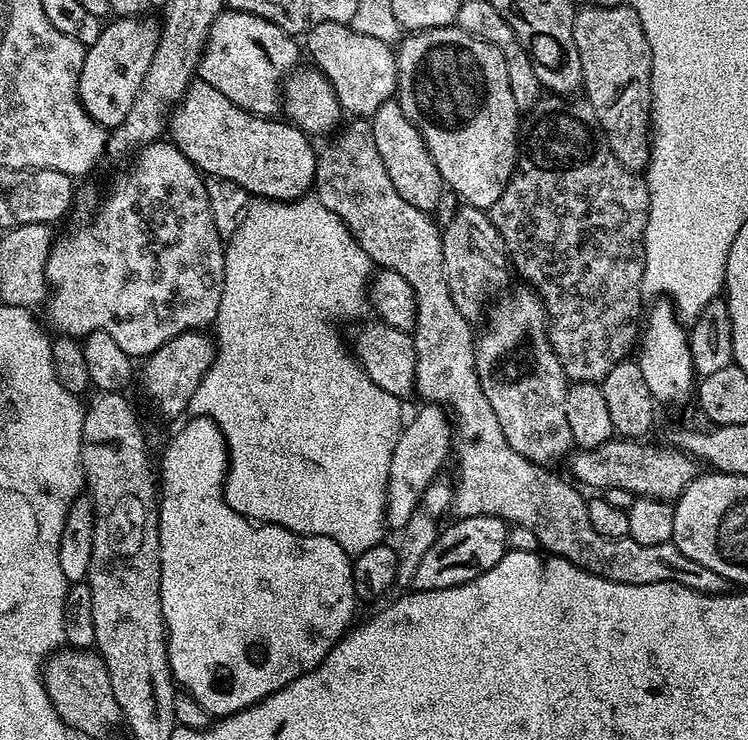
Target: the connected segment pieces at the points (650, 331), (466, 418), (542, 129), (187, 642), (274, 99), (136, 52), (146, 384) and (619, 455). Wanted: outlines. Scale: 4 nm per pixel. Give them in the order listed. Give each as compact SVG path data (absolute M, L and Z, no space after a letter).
M671 303L653 304L656 305L653 308L651 305L647 309L646 327L638 344L638 363L642 370L642 378L646 378L646 386L650 386L650 394L657 405L684 404L691 396L693 399L694 385L698 380L696 371L692 369L688 332L685 325L678 319Z
M356 118L351 121L353 124L349 128L341 127L339 131L331 137L333 139L323 149L319 149L316 158L316 182L314 185L314 195L316 199L322 202L322 206L326 206L326 210L330 210L334 214L338 214L338 218L342 218L342 222L352 232L352 236L362 246L362 250L366 250L366 254L371 258L373 265L380 268L389 268L398 274L402 274L402 278L406 278L406 282L410 282L410 286L416 295L416 331L411 333L412 341L416 347L416 391L417 397L421 396L421 401L431 402L443 406L450 413L451 419L454 421L454 460L456 456L456 480L454 479L454 491L452 493L452 507L451 511L457 517L462 516L496 516L499 520L503 520L512 526L519 526L526 530L531 530L534 533L534 538L538 538L541 549L545 553L561 556L570 561L574 566L585 568L592 576L601 576L607 580L613 580L619 584L649 584L650 582L674 582L681 584L687 588L692 588L696 592L702 594L710 594L711 596L718 596L730 588L730 582L726 578L722 578L722 574L714 574L714 570L709 570L706 566L701 566L699 562L694 562L694 558L686 558L686 554L682 554L682 550L678 550L678 546L674 543L659 544L658 546L642 546L642 542L634 542L629 540L627 536L618 538L617 540L608 540L602 534L598 534L598 530L594 530L594 526L590 526L590 518L588 517L588 500L585 493L581 491L575 483L563 480L560 476L555 476L552 470L539 464L534 464L526 459L522 454L518 454L518 450L514 450L510 446L510 442L506 442L506 434L502 434L502 425L498 422L497 416L494 414L494 409L490 407L490 402L486 398L486 394L482 394L482 386L480 379L476 373L476 341L477 337L472 336L473 325L470 321L460 313L458 306L454 306L454 298L450 294L450 286L446 282L446 274L444 273L444 255L442 254L442 246L444 241L442 239L441 229L436 228L436 224L432 221L433 217L427 212L418 210L414 206L410 206L410 202L406 202L406 198L402 198L402 194L398 194L394 182L390 182L390 174L386 174L386 165L382 162L382 154L378 154L378 146L374 146L374 134L372 133L372 125L367 119Z
M555 94L541 95L539 102L527 113L528 125L523 125L522 139L518 144L516 154L516 168L512 171L510 182L506 190L502 190L502 198L494 202L494 206L487 209L504 250L508 254L511 267L521 276L523 283L539 296L544 304L544 314L548 325L548 341L552 343L554 354L564 375L569 381L577 384L594 384L603 382L606 374L614 370L624 360L633 355L638 344L638 337L642 332L642 313L645 311L646 293L644 290L644 235L646 222L650 210L650 194L648 181L643 175L631 172L618 158L614 158L614 150L610 150L610 142L594 114L592 105L584 98L565 98Z
M192 416L185 419L172 441L164 448L164 457L158 460L158 515L160 517L160 602L164 630L168 637L168 664L172 668L172 679L196 699L196 704L212 718L232 716L251 704L258 704L265 696L282 690L290 682L302 678L318 667L330 654L330 650L343 638L353 623L358 597L352 577L353 557L349 556L334 538L325 536L303 536L286 530L281 524L261 524L247 520L224 501L224 480L228 477L228 447L222 430L208 416Z
M225 10L210 26L204 55L200 57L199 79L226 94L234 106L256 116L275 117L282 108L282 85L300 64L302 48L296 43L287 32L274 26L274 22L266 22L266 18Z
M148 14L113 19L113 24L105 23L101 27L98 42L87 45L78 78L80 100L88 116L105 130L117 128L126 114L130 114L130 106L134 106L134 98L138 98L150 70L150 62L154 62L162 24L159 19L152 19L156 18Z
M204 330L183 332L170 342L166 342L158 350L154 350L143 361L144 369L139 369L138 384L144 387L144 396L156 407L156 412L166 419L175 416L183 417L188 412L190 398L194 398L194 390L198 390L198 382L210 370L212 359L216 357L216 345L213 337Z
M613 438L597 448L573 451L567 461L568 468L572 471L571 479L585 489L617 488L630 490L633 498L649 496L655 500L675 501L677 496L683 494L684 487L696 479L697 461L678 448L655 448L652 444L644 443L648 442L637 442L632 438Z

